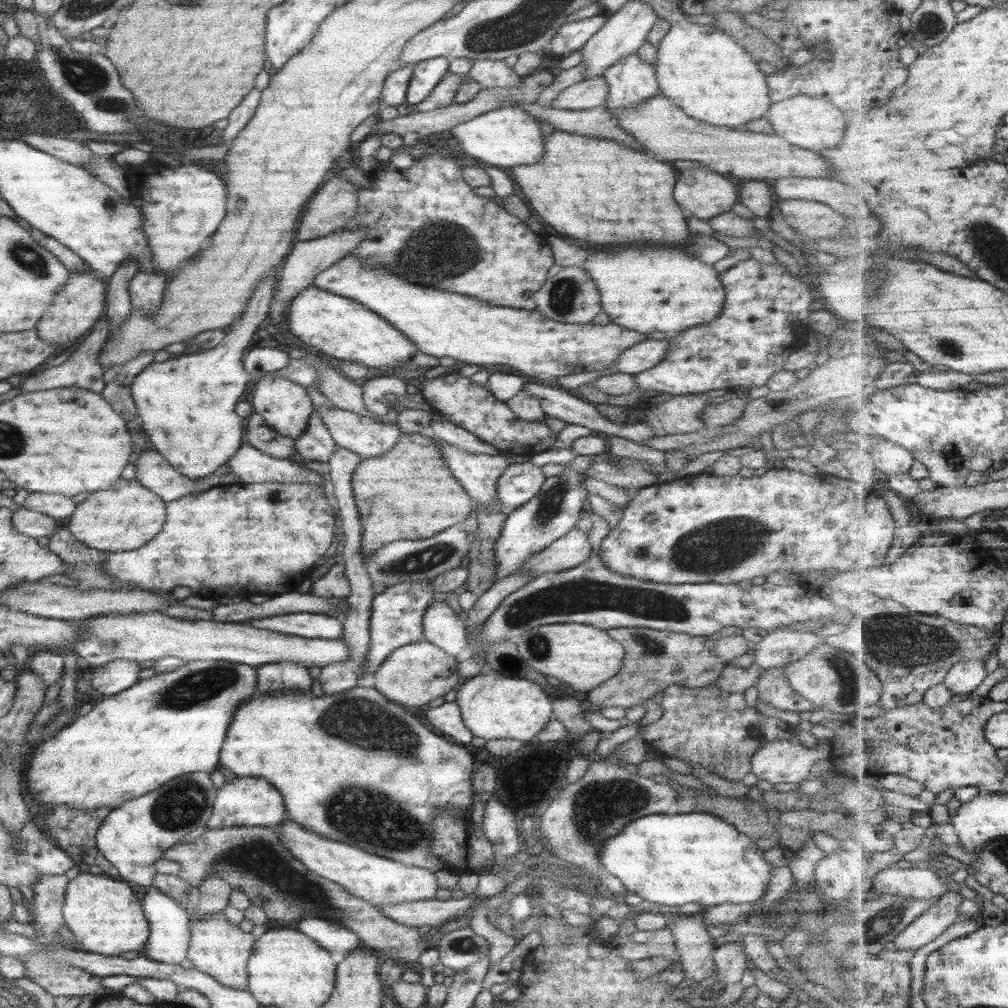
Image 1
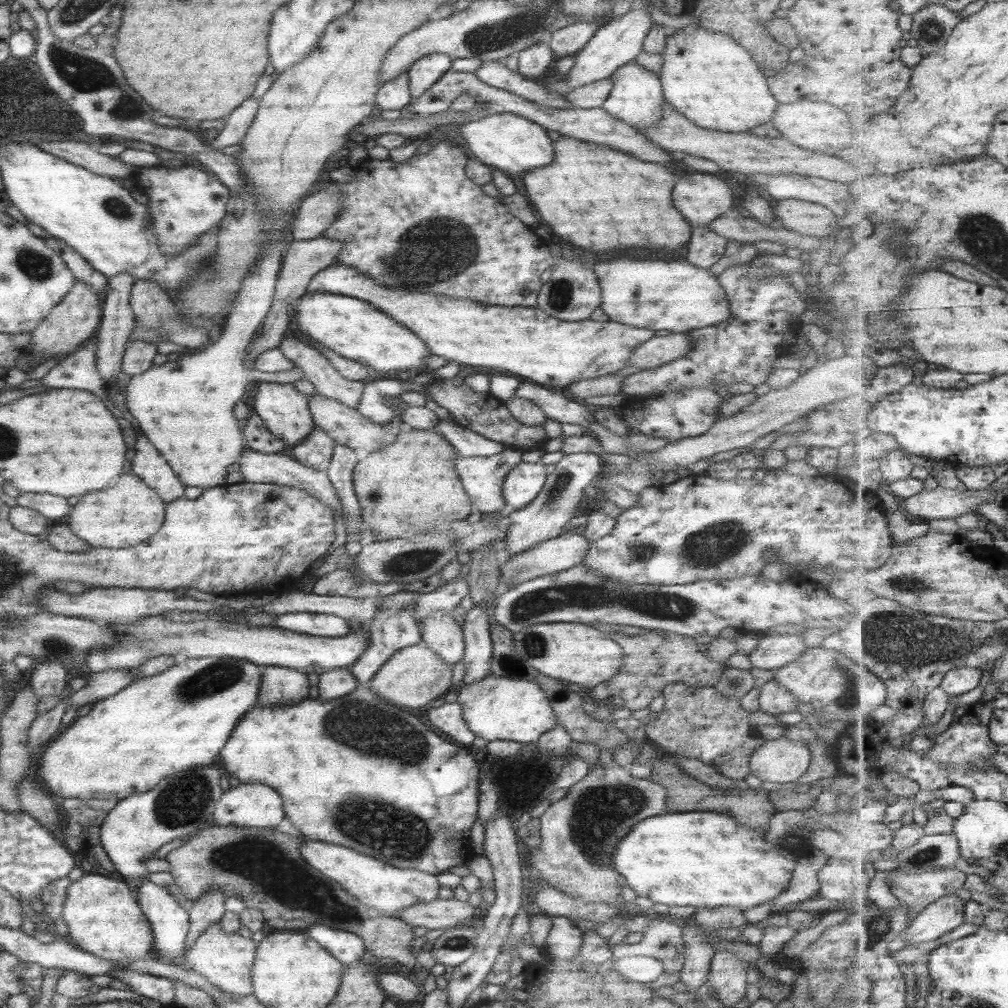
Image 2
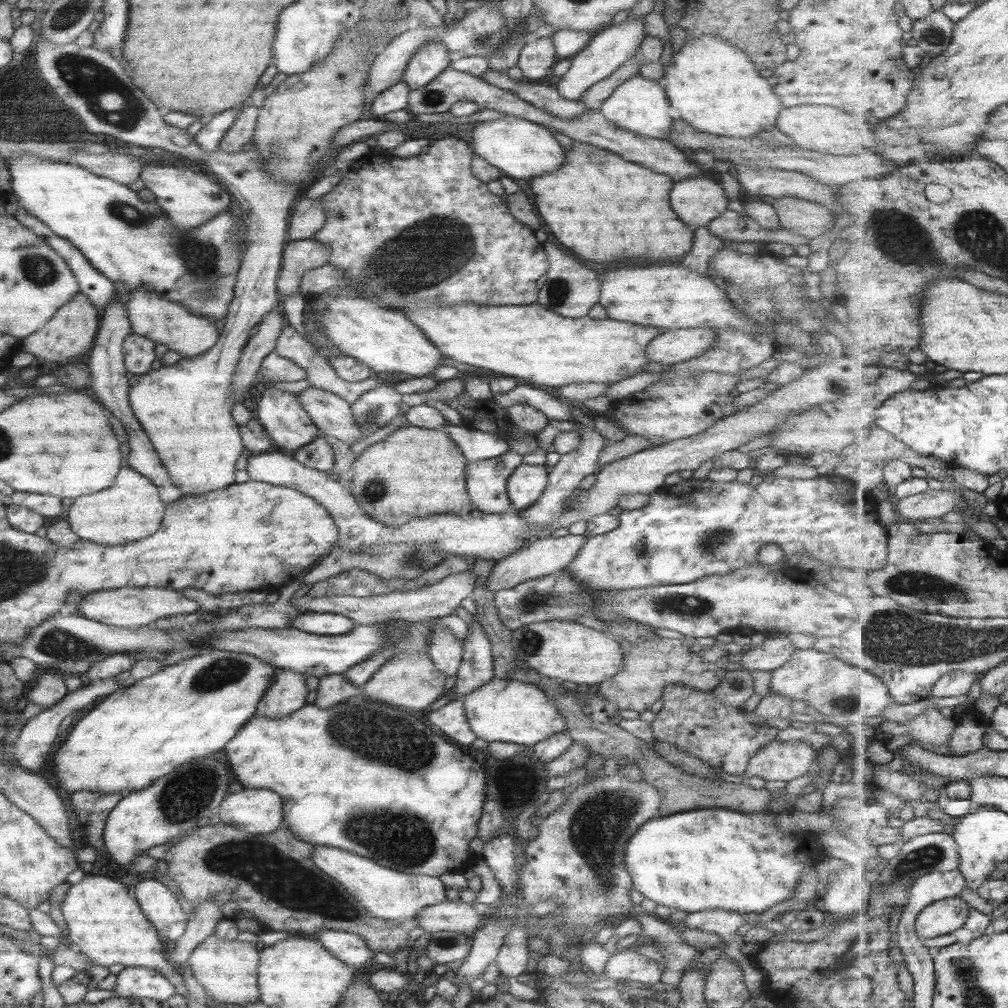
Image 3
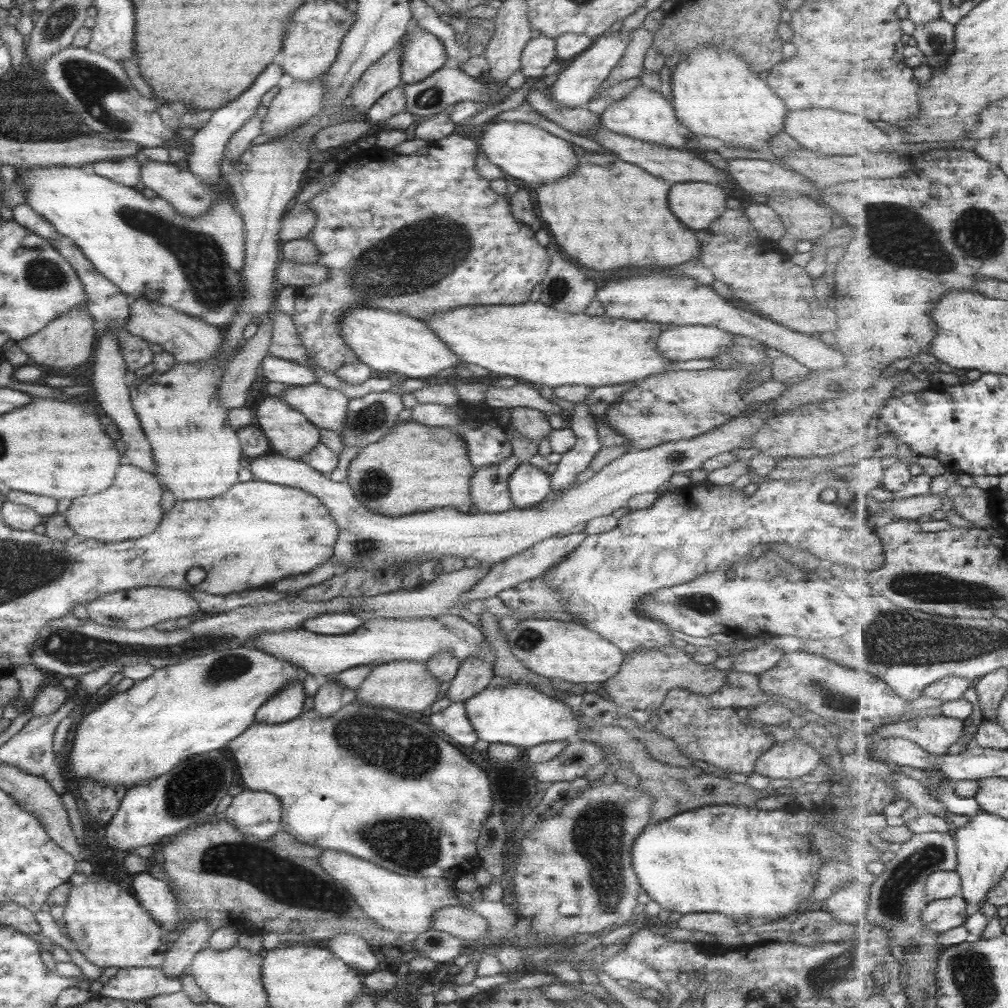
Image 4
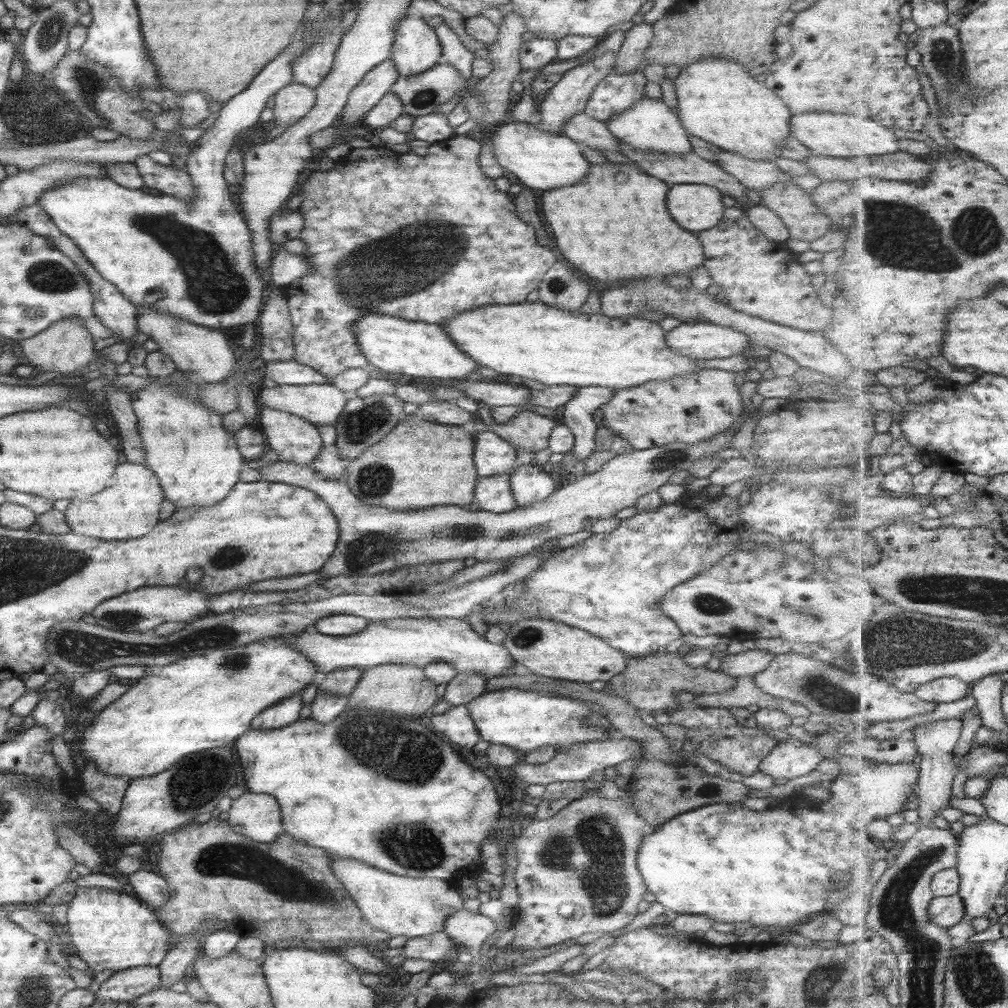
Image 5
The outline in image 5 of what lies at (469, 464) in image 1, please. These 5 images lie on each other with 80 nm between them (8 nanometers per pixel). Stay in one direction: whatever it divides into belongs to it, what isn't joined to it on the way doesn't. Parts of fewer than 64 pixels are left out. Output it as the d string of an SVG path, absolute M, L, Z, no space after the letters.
M510 474L477 478L473 487L473 502L477 502L478 509L491 513L503 513L516 508L509 490Z

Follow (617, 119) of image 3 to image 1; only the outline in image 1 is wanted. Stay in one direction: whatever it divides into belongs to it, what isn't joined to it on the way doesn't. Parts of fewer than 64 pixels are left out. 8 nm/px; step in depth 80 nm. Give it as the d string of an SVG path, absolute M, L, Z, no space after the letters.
M636 52L610 66L601 77L608 86L607 109L627 109L660 92L653 64L641 61Z

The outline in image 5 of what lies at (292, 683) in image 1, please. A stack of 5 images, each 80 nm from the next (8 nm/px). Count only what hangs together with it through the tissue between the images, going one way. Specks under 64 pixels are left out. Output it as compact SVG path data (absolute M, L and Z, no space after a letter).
M294 694L291 698L286 698L259 712L253 718L249 728L250 730L271 730L289 726L298 720L302 705L300 695Z

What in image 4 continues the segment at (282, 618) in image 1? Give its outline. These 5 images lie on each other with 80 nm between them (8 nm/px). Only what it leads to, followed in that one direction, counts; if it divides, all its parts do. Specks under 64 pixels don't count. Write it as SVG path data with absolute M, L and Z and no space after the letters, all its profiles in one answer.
M320 614L302 622L301 628L315 634L344 635L361 626L362 621L353 614Z

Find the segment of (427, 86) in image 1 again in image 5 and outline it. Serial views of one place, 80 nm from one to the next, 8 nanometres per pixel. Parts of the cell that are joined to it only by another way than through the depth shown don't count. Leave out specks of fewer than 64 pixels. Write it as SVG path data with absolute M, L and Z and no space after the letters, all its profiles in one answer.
M405 13L395 26L389 59L399 77L418 75L440 58L438 37L421 19Z

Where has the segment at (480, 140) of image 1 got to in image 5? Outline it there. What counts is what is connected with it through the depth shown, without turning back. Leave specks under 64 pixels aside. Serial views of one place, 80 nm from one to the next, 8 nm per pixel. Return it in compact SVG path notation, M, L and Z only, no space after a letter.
M505 122L498 125L490 141L497 164L537 195L577 184L588 173L589 163L583 157L580 146L565 135L545 134L527 123Z

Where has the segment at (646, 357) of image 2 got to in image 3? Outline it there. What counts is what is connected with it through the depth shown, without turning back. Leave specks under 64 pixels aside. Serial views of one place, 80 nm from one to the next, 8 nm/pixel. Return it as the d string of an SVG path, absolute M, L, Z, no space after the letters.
M667 329L645 347L645 356L655 364L673 365L701 356L716 343L712 329Z

